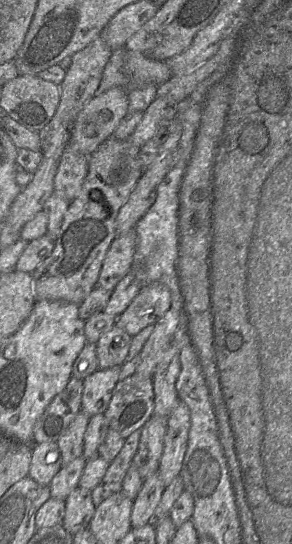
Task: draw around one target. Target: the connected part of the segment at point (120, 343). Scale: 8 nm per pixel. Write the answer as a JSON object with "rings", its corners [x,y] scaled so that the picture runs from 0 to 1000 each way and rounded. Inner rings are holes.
{"rings":[[[390,596],[329,631],[339,676],[414,675],[432,664],[449,625],[452,618]]]}

